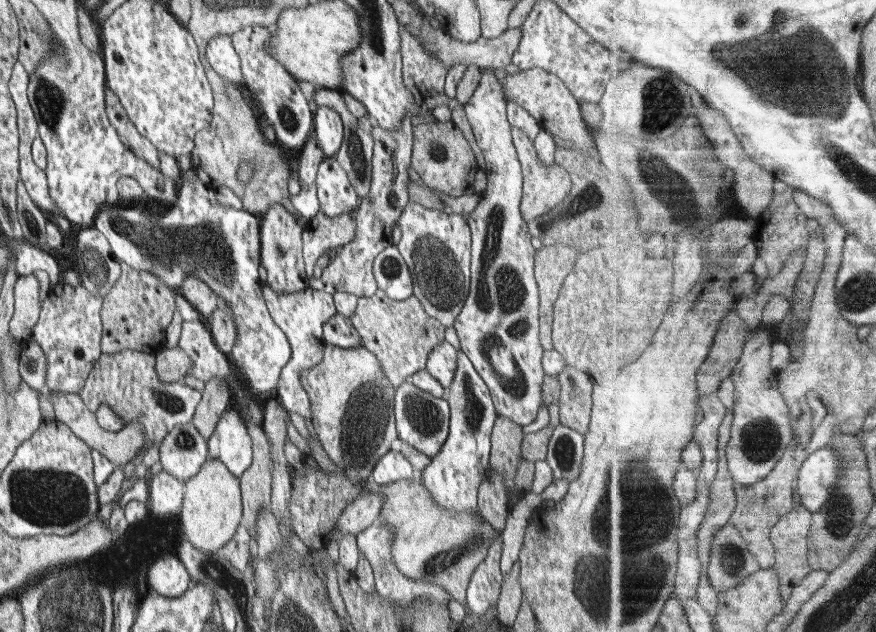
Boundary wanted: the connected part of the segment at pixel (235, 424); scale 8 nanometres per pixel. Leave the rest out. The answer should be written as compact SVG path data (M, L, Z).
M231 407L221 416L207 440L207 449L209 459L221 461L238 479L251 466L252 439L237 408Z

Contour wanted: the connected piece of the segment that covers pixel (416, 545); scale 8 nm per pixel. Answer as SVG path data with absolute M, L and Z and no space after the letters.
M414 471L412 477L384 485L377 485L369 479L362 489L379 492L383 496L378 521L393 528L391 550L396 568L412 580L443 586L456 602L466 607L467 586L472 571L484 560L489 544L496 537L501 537L502 530L495 530L479 510L455 512L439 506L429 495L420 472Z

